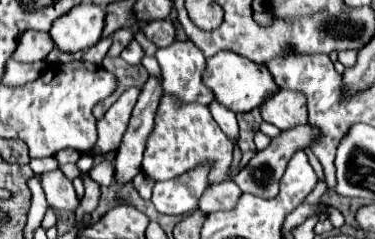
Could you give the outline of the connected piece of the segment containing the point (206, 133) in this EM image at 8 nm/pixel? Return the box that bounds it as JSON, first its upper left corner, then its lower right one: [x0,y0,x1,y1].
[143,97,235,181]

